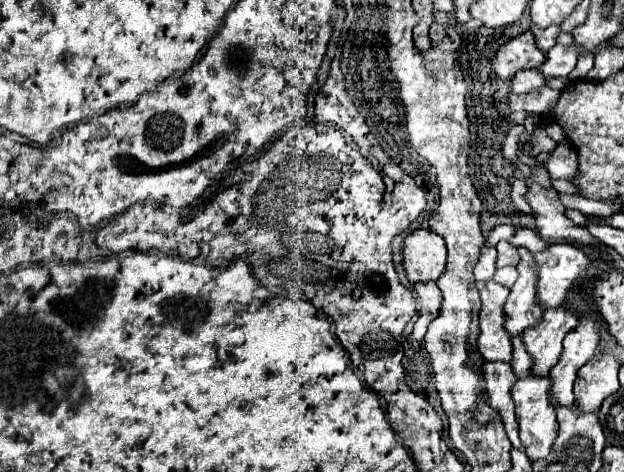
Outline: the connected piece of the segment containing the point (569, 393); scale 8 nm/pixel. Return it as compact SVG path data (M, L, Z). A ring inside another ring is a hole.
M589 312L583 314L579 326L569 332L563 340L563 354L561 360L549 372L549 396L555 408L559 406L573 406L573 382L581 366L585 366L597 352L599 344L599 324L597 314Z

